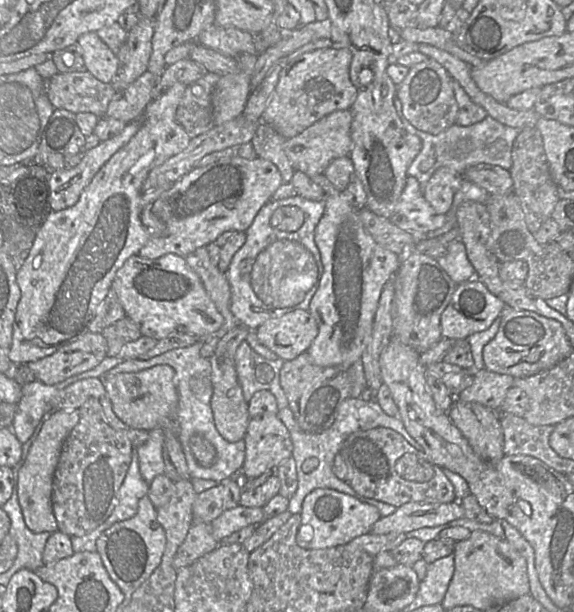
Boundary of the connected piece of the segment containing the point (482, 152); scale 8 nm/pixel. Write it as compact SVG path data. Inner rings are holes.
M398 97L394 98L394 106L405 129L418 136L422 141L422 149L407 169L407 175L415 177L424 194L427 182L440 167L449 167L460 174L467 168L480 163L499 166L505 170L510 170L512 166L512 147L520 130L506 126L491 116L487 116L482 121L470 126L452 125L439 134L430 134L414 127L404 116L402 104ZM429 156L435 156L435 164L426 172L420 170L420 163Z

